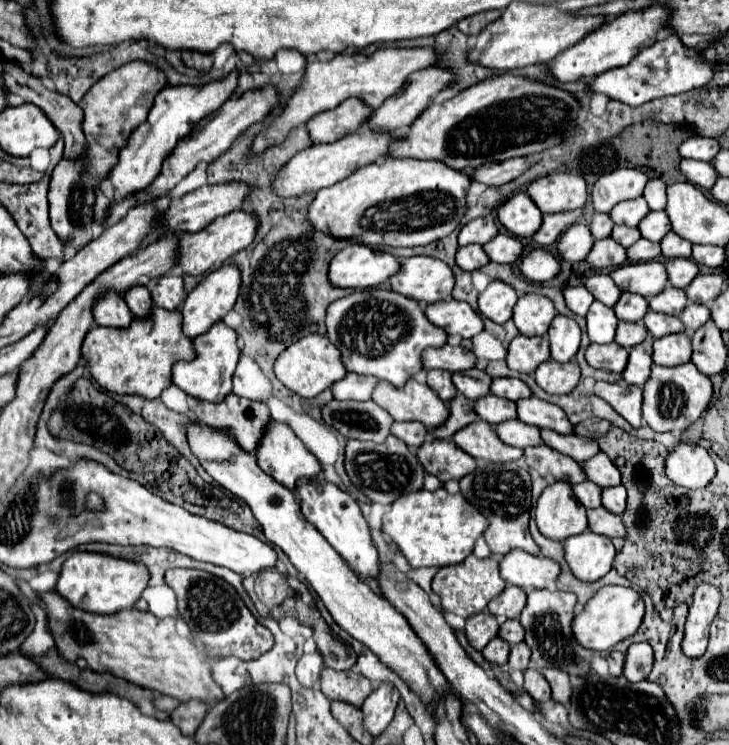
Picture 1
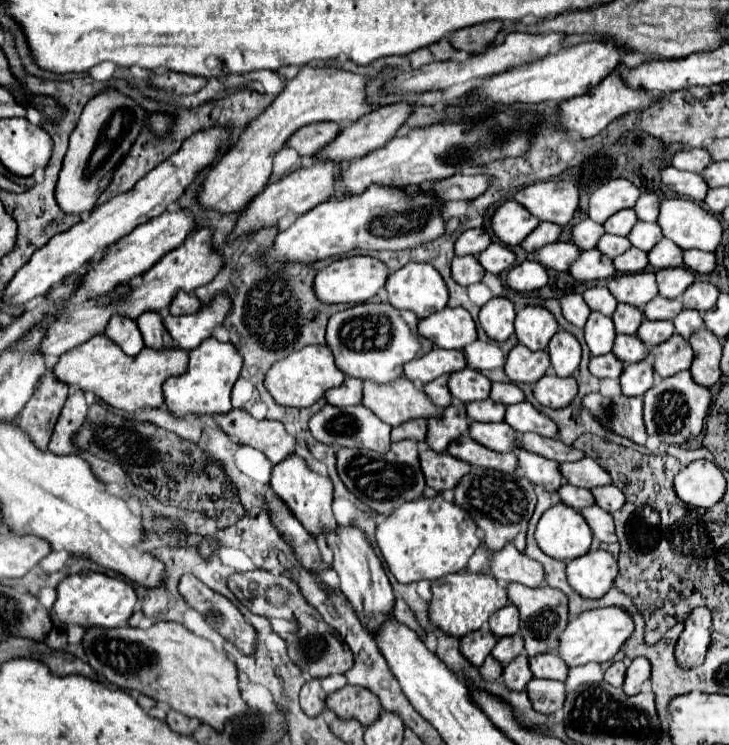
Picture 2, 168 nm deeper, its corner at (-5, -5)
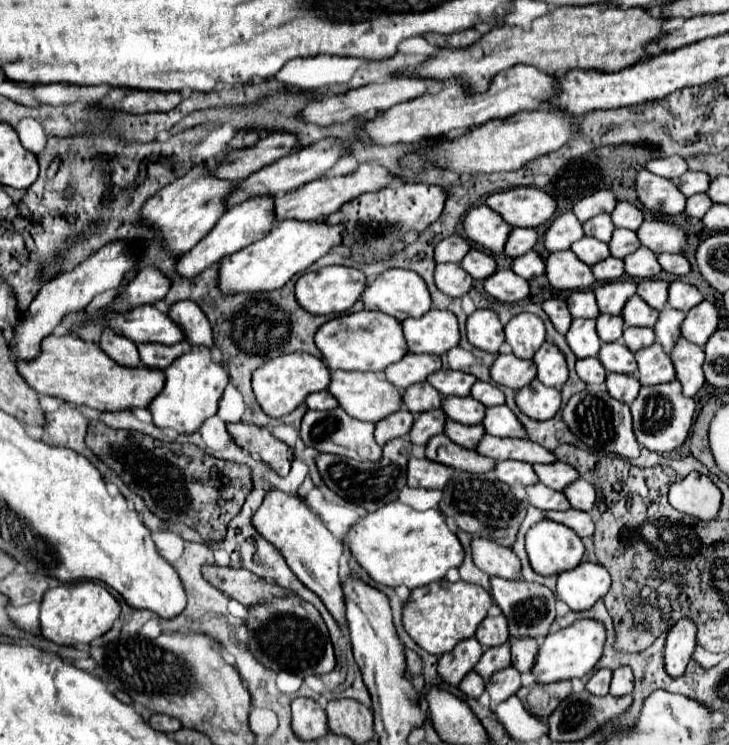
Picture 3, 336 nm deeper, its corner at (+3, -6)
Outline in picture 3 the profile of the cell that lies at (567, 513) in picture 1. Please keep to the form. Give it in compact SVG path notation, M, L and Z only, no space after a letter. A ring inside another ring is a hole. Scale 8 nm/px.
M542 519L526 533L526 551L538 575L560 575L580 563L584 543L568 527Z

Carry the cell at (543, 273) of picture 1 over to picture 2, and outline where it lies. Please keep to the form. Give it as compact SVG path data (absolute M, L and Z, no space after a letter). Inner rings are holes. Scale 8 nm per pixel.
M522 262L508 274L508 286L516 292L532 292L548 284L548 272L540 262Z

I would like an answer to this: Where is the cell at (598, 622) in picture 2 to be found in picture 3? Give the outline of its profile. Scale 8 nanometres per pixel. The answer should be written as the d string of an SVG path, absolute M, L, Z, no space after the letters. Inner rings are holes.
M580 619L572 623L566 629L560 629L556 633L548 633L542 647L538 649L532 675L536 677L536 683L554 683L562 679L574 679L574 677L584 677L602 657L602 647L604 647L606 631L604 625L592 619Z

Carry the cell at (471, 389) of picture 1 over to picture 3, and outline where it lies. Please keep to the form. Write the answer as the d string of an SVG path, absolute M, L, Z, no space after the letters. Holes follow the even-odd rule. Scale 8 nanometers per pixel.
M440 369L432 375L428 375L430 385L434 385L438 389L440 395L470 395L470 387L474 385L476 377L464 371L452 371L452 369Z

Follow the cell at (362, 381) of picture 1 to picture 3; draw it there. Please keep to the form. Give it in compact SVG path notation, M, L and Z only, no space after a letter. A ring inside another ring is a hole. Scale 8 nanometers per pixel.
M318 391L318 393L310 393L306 397L306 405L310 409L318 409L318 411L324 411L324 409L334 409L338 407L338 401L328 393L328 391Z

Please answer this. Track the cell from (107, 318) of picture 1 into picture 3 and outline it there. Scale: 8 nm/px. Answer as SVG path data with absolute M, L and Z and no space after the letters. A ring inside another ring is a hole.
M106 329L100 339L100 347L118 365L124 365L124 367L138 367L140 365L136 345L130 339L124 339L122 335L114 335L112 331Z

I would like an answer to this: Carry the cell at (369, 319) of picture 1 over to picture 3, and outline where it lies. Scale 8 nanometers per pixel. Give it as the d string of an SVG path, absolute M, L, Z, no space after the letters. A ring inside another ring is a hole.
M360 311L348 313L330 319L324 323L316 333L316 347L324 355L330 369L342 371L376 371L382 373L388 365L402 359L408 349L402 335L402 327L396 319L376 311ZM368 367L382 367L382 369L368 369Z

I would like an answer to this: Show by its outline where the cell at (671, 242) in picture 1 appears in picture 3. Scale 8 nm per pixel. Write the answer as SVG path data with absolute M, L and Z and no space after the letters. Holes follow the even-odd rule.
M638 247L622 261L624 261L624 273L632 279L652 279L662 271L662 267L656 261L656 253L652 253L648 247Z

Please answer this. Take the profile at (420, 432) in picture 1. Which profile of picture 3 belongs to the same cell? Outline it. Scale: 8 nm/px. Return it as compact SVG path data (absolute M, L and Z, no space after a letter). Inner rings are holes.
M398 409L394 415L388 415L386 419L378 421L376 423L376 431L374 431L374 437L380 445L384 445L386 441L390 439L396 439L396 437L406 437L410 427L414 423L414 417L408 409Z

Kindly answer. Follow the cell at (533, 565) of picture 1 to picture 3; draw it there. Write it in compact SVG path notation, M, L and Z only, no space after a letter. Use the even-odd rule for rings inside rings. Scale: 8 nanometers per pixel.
M472 537L472 557L478 569L488 573L490 577L504 579L520 579L520 559L514 555L510 547L502 547L498 543L490 543L490 539Z

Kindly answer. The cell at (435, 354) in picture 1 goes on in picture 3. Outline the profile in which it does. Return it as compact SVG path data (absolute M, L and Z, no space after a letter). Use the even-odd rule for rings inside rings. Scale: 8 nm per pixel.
M408 353L402 357L402 361L390 365L384 369L386 379L398 387L398 391L404 391L406 387L424 381L430 373L438 371L442 367L442 361L438 355L414 355Z

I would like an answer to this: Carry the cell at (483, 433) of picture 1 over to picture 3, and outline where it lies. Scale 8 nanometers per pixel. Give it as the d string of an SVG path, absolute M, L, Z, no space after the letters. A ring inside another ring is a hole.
M444 433L434 435L434 439L430 439L430 443L426 443L426 459L438 461L452 469L470 471L470 473L486 473L486 471L494 469L494 465L496 465L494 459L482 457L472 449L454 445Z

